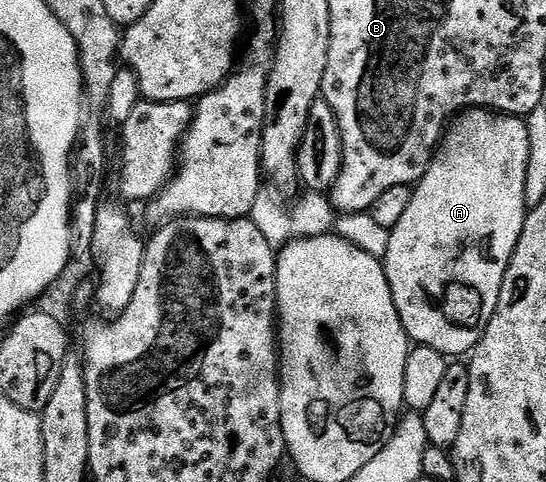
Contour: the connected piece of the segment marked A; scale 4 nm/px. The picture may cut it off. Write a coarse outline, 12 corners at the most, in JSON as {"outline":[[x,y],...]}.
{"outline":[[463,111],[382,261],[404,331],[467,355],[522,221],[515,114]]}

